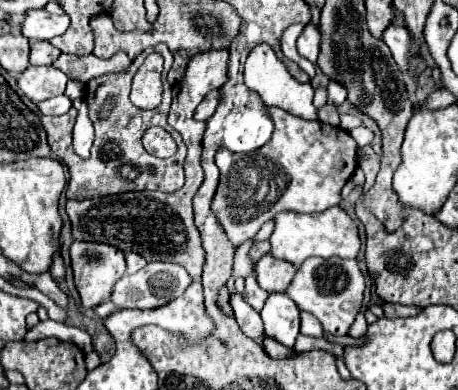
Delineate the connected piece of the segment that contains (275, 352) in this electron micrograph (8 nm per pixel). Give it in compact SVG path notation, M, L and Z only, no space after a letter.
M265 338L265 350L267 350L267 354L269 354L271 358L277 358L277 360L279 360L279 358L289 358L289 356L295 354L293 348L287 348L287 346L271 340L271 338Z

